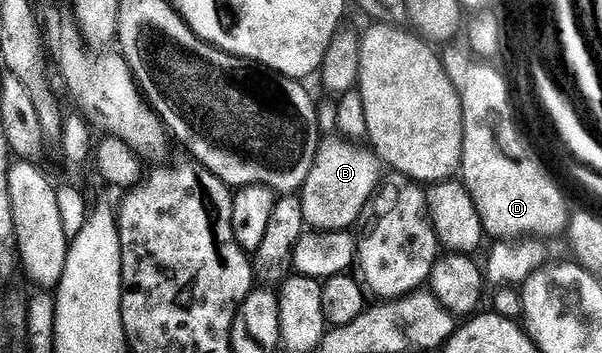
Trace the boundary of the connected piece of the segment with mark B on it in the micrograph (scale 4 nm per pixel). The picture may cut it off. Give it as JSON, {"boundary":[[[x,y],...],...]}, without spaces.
{"boundary":[[[335,135],[329,139],[321,140],[320,150],[316,156],[314,167],[310,167],[310,175],[304,181],[302,188],[302,200],[305,209],[307,224],[316,231],[348,231],[352,224],[361,220],[364,208],[372,200],[374,194],[381,188],[380,169],[382,162],[371,148],[357,143],[352,139],[345,139],[343,136]]]}

